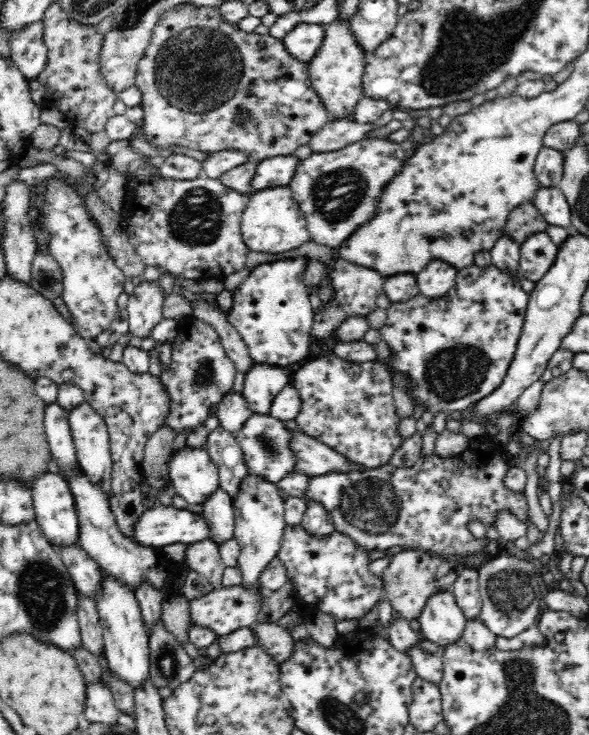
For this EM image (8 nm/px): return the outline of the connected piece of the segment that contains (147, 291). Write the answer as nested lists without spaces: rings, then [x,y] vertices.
[[[146,281],[135,286],[135,289],[128,299],[126,312],[127,332],[134,338],[150,338],[152,329],[163,319],[162,307],[163,298],[156,282]]]

